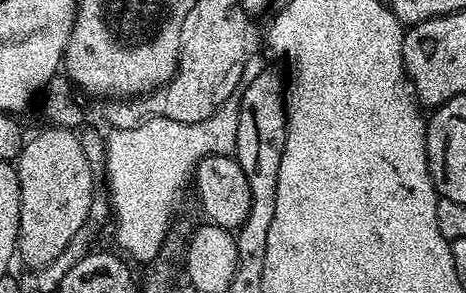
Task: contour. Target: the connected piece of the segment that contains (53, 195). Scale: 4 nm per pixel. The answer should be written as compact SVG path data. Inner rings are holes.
M47 125L44 126L44 128L44 131L37 132L32 139L30 136L30 138L24 142L23 148L21 149L21 153L19 154L19 158L17 160L17 170L19 172L19 241L17 244L17 255L20 260L23 258L23 267L27 269L45 267L56 260L56 258L65 251L66 246L69 245L69 243L84 230L83 222L88 222L91 214L91 204L97 195L95 194L96 174L93 172L89 161L85 157L80 136L69 127Z

